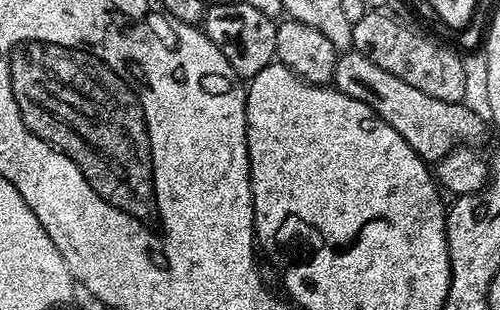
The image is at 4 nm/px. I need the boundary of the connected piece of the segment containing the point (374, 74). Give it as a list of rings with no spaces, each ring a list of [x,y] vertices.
[[[355,49],[339,53],[332,86],[344,96],[368,104],[368,108],[372,108],[389,126],[396,128],[400,136],[404,136],[406,143],[427,164],[436,164],[459,144],[476,143],[482,134],[481,116],[469,110],[466,104],[436,100],[436,96],[424,96],[420,88],[412,88],[412,84],[400,80],[400,76],[384,72],[380,64],[372,64],[368,56]]]

